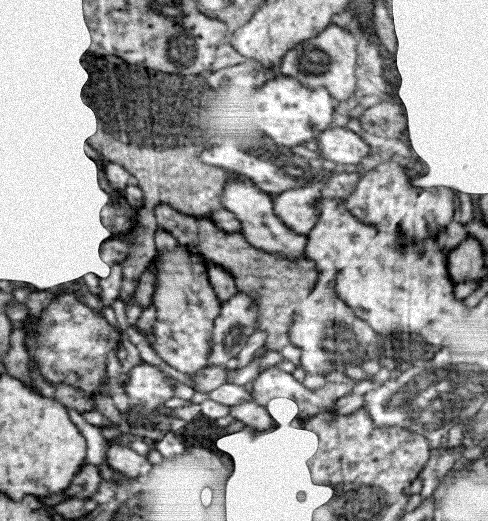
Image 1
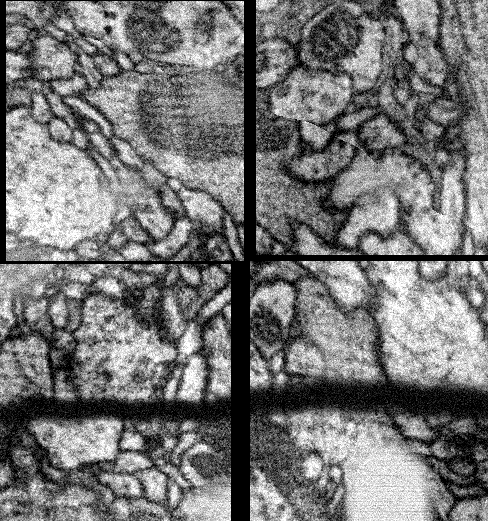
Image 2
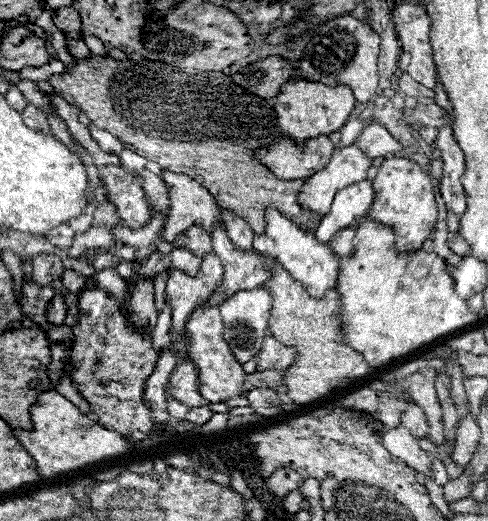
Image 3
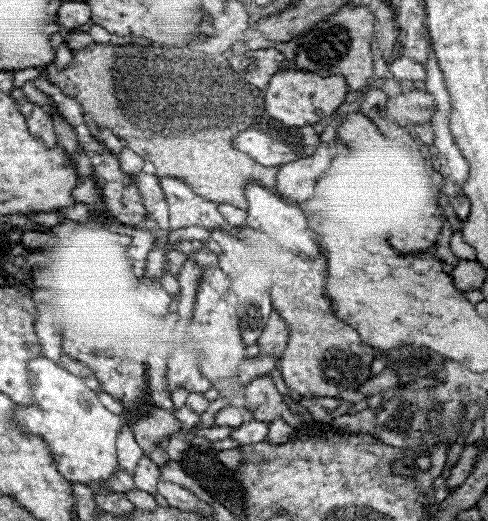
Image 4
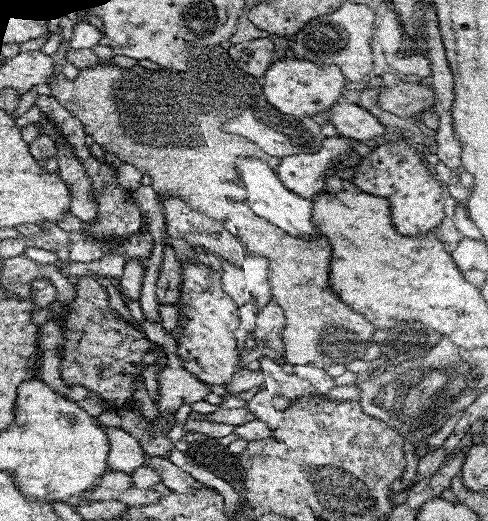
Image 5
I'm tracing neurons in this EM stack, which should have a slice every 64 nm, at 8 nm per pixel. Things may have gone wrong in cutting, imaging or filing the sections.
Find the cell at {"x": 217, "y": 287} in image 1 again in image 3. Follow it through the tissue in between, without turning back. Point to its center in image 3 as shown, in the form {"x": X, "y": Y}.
{"x": 239, "y": 270}

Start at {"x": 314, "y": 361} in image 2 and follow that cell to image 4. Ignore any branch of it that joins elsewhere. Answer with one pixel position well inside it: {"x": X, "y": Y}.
{"x": 276, "y": 337}

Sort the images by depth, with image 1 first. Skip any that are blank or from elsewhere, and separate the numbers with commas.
1, 5, 4, 3, 2

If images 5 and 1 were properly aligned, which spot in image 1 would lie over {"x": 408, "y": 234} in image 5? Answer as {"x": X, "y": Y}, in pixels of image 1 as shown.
{"x": 416, "y": 232}

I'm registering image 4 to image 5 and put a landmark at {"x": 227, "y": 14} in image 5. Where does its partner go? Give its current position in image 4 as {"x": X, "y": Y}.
{"x": 226, "y": 23}

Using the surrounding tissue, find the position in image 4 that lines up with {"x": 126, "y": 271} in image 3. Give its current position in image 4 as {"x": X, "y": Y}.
{"x": 128, "y": 252}

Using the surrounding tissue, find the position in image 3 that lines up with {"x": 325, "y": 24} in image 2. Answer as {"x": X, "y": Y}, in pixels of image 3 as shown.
{"x": 325, "y": 41}

